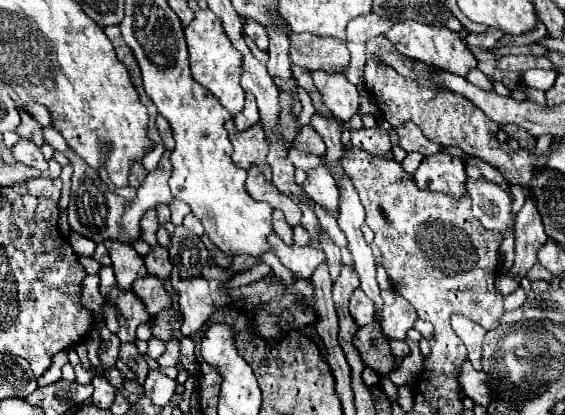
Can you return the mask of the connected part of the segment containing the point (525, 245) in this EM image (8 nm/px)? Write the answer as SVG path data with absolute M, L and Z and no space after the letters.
M531 194L525 196L527 200L515 218L515 264L511 272L517 280L525 278L525 272L537 262L539 246L547 242L547 234L543 230L543 222L535 206L535 198L531 198Z

